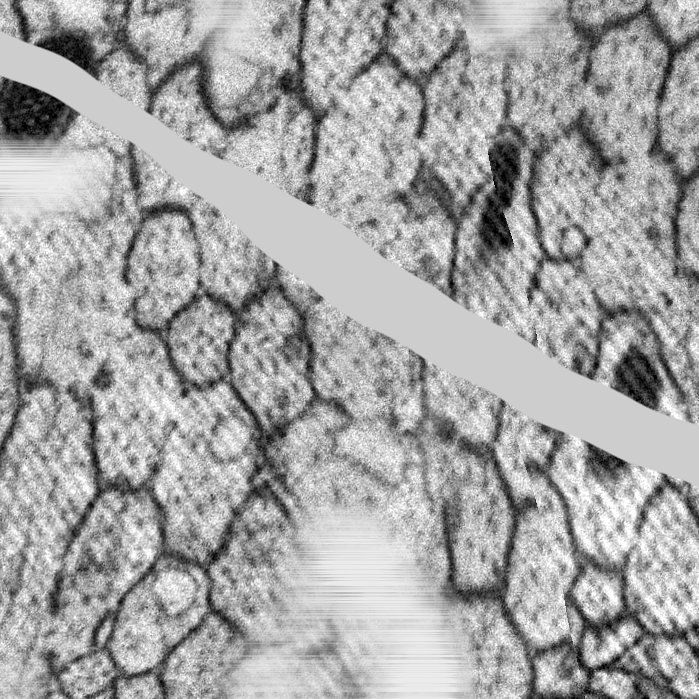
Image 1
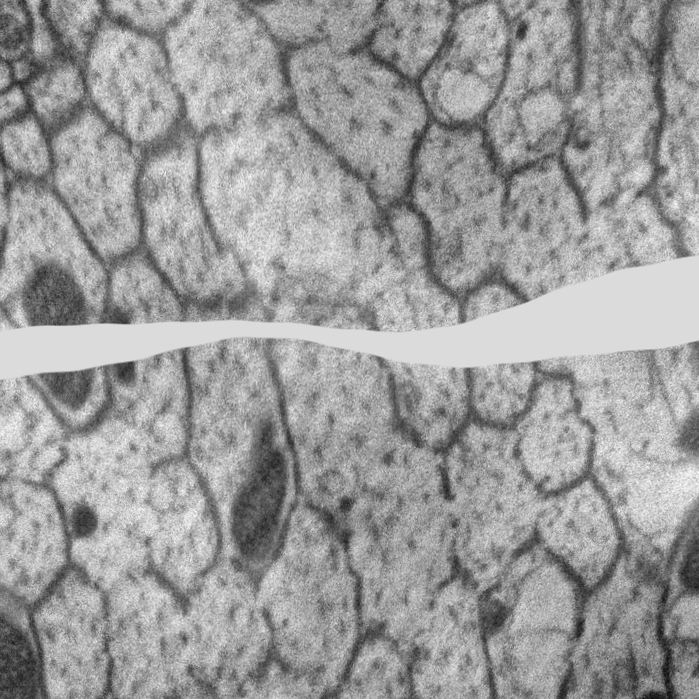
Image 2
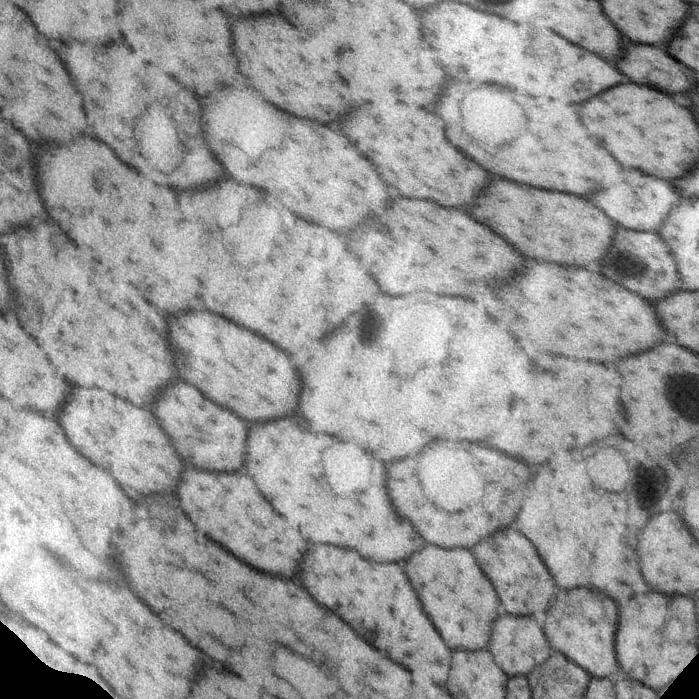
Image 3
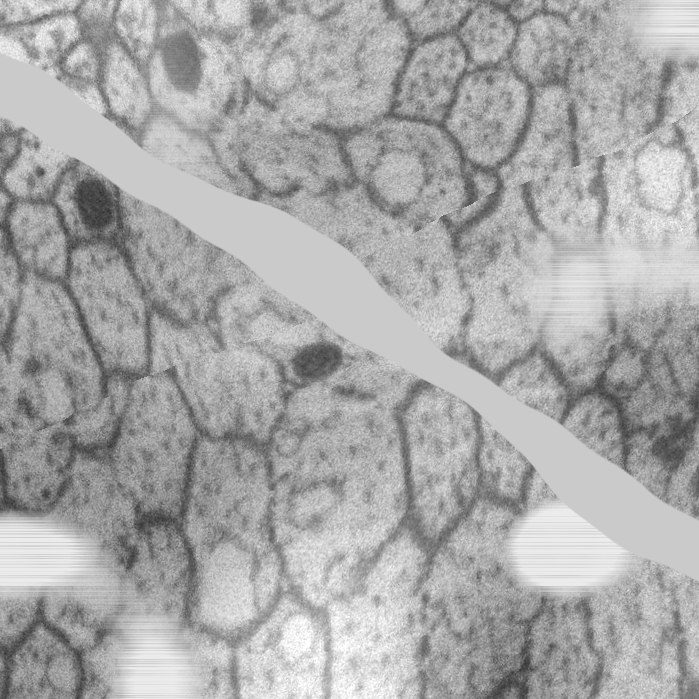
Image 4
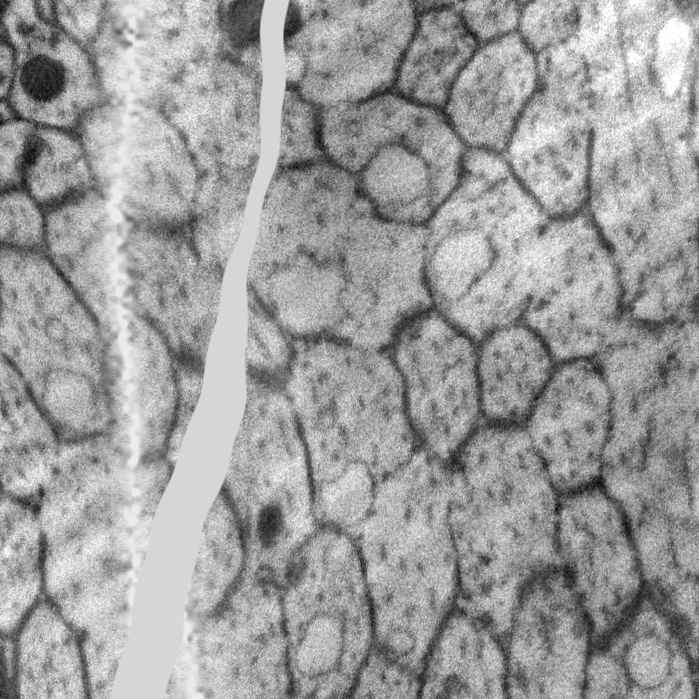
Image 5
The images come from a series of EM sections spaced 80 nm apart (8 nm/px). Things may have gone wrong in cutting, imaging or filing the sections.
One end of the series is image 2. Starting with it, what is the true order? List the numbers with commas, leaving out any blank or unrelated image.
2, 1, 5, 3, 4

